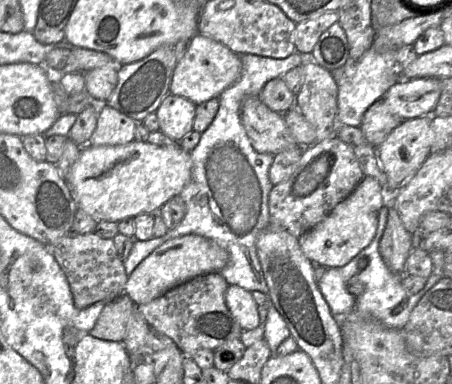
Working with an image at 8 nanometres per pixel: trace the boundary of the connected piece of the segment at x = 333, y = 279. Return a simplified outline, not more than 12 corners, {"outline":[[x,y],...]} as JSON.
{"outline":[[358,254],[317,280],[336,318],[355,309],[347,284],[367,273]]}

